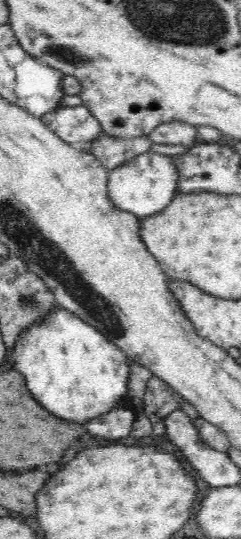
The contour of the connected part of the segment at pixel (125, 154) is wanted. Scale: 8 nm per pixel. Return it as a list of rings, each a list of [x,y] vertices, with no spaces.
[[[103,133],[95,141],[89,143],[89,154],[99,160],[105,169],[113,170],[123,165],[125,161],[149,152],[153,142],[147,136],[135,138],[117,138]]]

